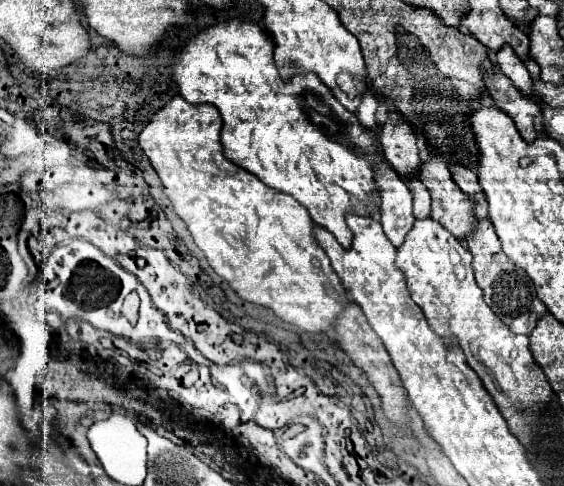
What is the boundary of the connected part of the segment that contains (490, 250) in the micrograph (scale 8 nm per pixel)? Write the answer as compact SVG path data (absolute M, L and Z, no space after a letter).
M477 218L473 232L467 236L467 248L473 254L473 270L477 284L485 292L485 302L491 306L491 310L515 332L515 334L531 334L537 320L547 312L545 304L537 298L533 282L529 282L529 276L519 266L513 266L501 252L497 234L493 230L493 224L487 218Z

